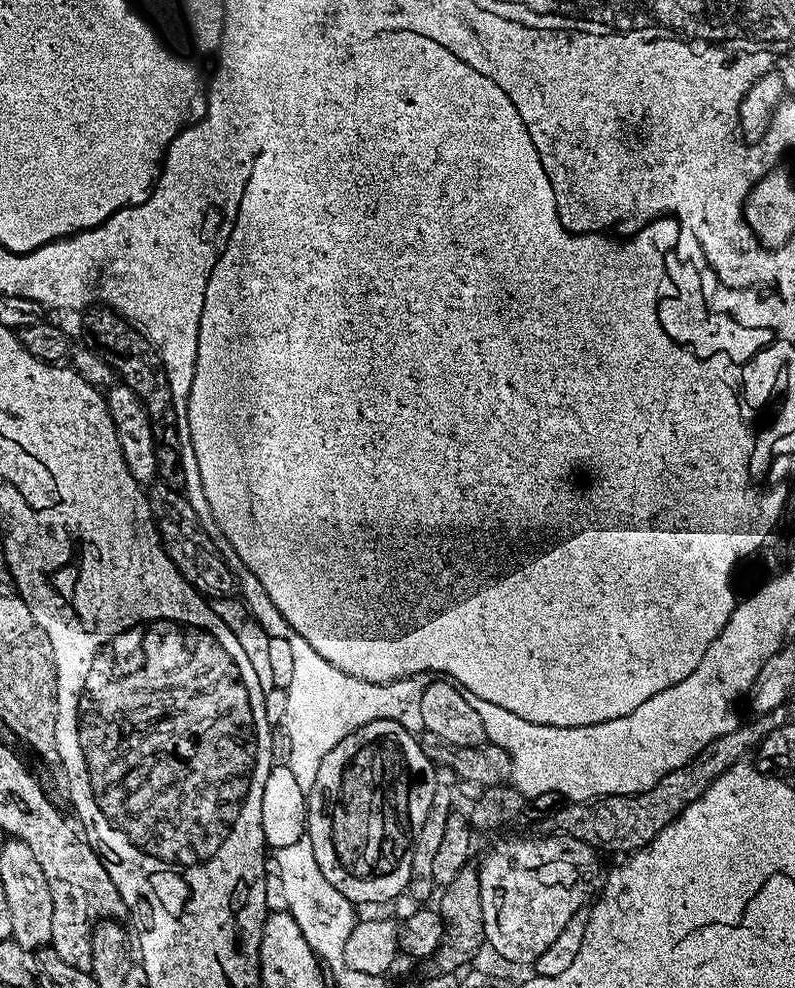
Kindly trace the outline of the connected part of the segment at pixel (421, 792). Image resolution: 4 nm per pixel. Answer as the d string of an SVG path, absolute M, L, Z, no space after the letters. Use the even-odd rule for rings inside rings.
M393 720L370 722L354 730L322 758L318 778L306 794L306 844L312 847L310 854L318 858L318 870L326 882L353 905L384 904L407 889L414 838L418 838L426 810L434 802L436 769L434 761L420 749L419 739Z

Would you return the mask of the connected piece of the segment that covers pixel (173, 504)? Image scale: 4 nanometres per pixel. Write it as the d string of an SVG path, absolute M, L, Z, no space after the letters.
M156 482L147 489L148 501L152 507L152 519L160 531L164 541L164 553L174 562L174 566L184 576L186 582L196 587L197 592L208 598L224 598L233 591L232 572L220 556L220 552L210 542L208 532L202 518L194 514L194 506L190 506L187 495L183 491L175 492L168 484Z

